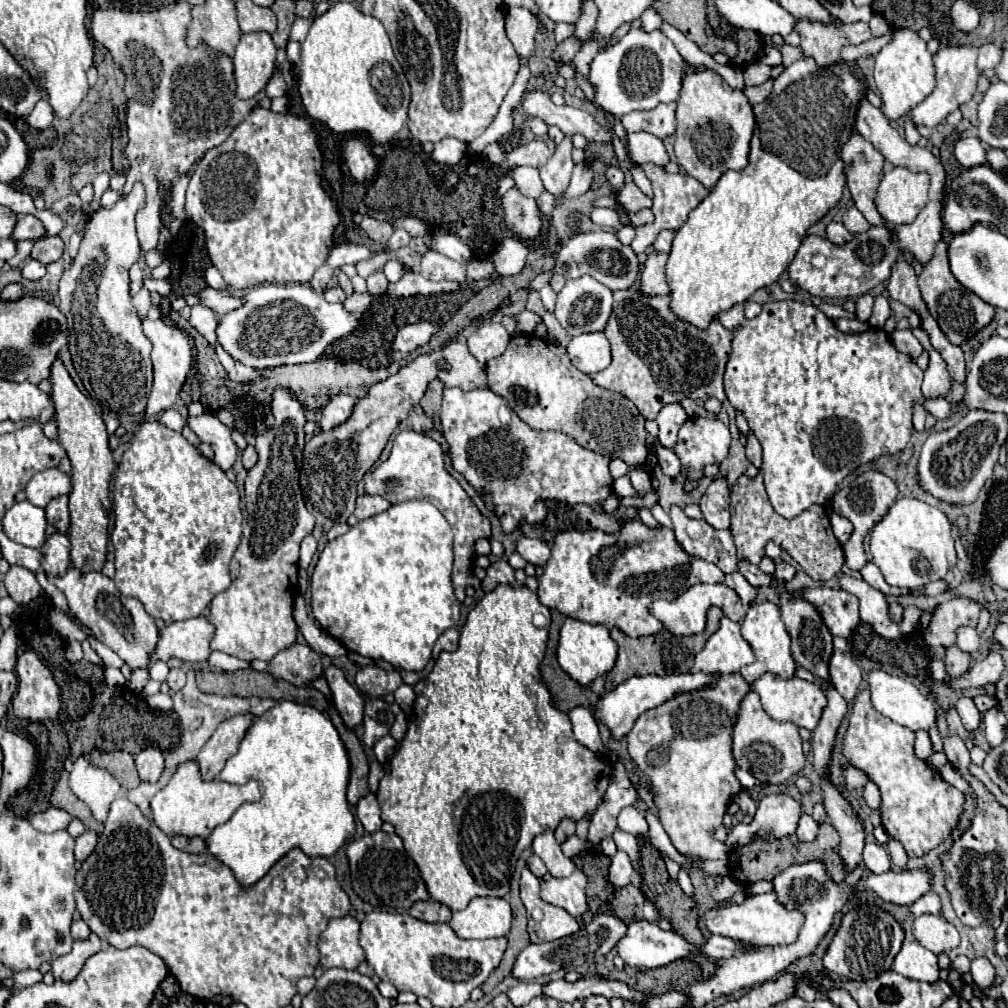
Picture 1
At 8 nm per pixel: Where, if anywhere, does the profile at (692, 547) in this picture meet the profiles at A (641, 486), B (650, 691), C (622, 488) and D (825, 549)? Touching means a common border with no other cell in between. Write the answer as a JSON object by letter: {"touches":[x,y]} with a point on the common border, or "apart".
{"A":"apart","B":"apart","C":"apart","D":{"touches":[734,544]}}

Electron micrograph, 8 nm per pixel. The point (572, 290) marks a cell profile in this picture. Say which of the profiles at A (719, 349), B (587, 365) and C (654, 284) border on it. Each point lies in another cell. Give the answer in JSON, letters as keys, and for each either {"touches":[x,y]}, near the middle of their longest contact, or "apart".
{"A":{"touches":[611,311]},"B":{"touches":[586,332]},"C":"apart"}

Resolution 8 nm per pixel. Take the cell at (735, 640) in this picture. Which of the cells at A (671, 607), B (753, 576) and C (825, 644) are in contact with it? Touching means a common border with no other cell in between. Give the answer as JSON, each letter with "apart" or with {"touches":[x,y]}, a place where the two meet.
{"A":{"touches":[732,618]},"B":"apart","C":"apart"}

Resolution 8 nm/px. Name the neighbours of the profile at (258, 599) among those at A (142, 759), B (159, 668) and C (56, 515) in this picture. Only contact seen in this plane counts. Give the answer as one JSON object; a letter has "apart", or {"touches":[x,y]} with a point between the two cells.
{"A":"apart","B":"apart","C":"apart"}

